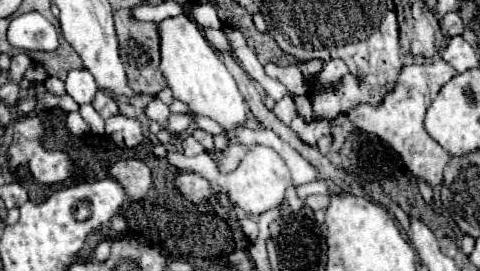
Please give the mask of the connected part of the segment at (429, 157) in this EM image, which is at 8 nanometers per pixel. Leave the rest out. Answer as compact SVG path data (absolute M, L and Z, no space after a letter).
M438 59L434 63L418 63L418 65L404 65L398 79L396 89L392 93L386 93L382 103L378 107L372 107L368 103L358 103L358 107L352 107L344 115L352 121L354 127L378 135L386 143L392 145L392 149L402 157L404 165L410 169L414 177L424 179L428 185L440 185L442 183L442 171L446 163L450 161L450 155L424 131L422 119L426 115L428 105L436 97L442 85L446 85L456 75L454 67L450 67L446 61Z

